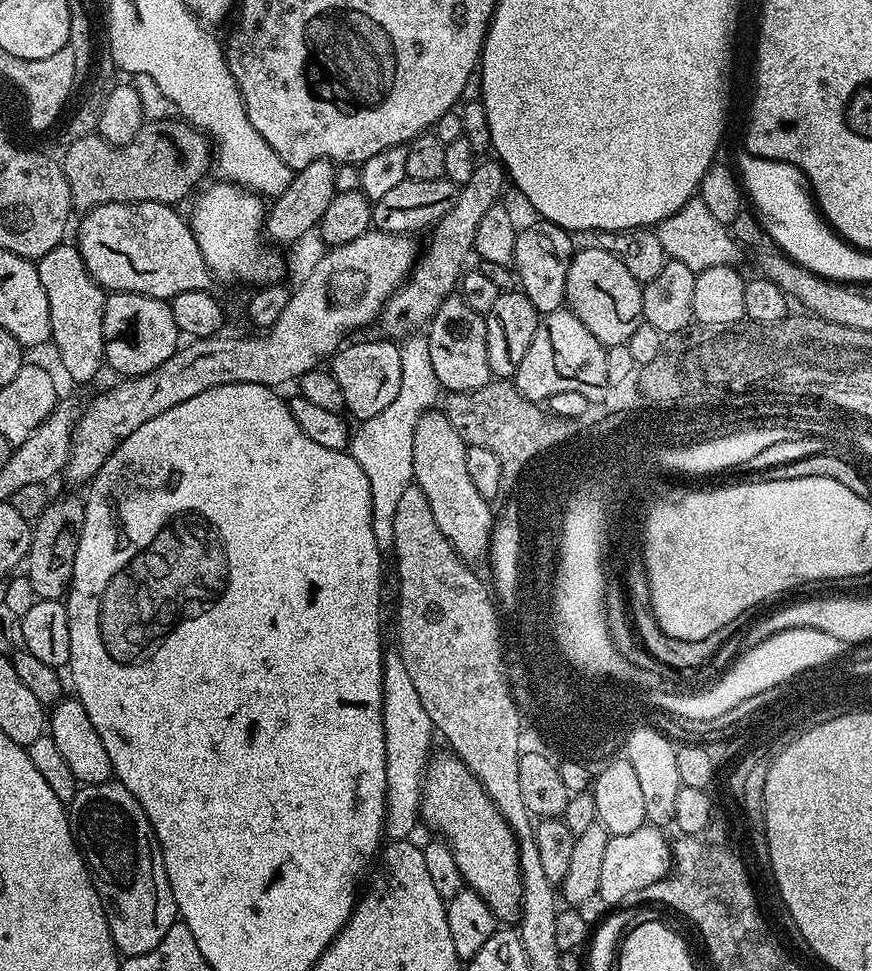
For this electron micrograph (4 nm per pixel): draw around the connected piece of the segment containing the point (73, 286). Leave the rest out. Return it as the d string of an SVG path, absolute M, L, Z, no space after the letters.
M62 242L54 246L54 250L40 257L36 269L38 278L42 278L42 290L46 290L46 302L50 310L50 341L57 348L67 373L76 380L77 385L84 386L106 364L102 330L105 289L88 273L79 247L72 242Z

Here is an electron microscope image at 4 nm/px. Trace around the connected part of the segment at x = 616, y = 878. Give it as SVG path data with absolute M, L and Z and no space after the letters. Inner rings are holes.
M645 824L634 834L609 836L606 854L602 858L602 879L598 881L599 903L620 906L627 896L635 897L646 886L654 886L662 878L666 878L672 871L672 844L664 837L661 829Z

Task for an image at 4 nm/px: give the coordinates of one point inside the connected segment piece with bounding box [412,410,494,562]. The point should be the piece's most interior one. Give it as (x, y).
(462, 514)

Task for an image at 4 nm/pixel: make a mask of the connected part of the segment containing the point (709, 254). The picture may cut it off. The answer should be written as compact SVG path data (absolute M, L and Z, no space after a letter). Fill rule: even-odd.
M698 198L687 200L670 218L661 220L654 231L658 242L662 242L662 250L668 260L682 262L682 266L690 266L694 273L710 270L710 266L739 265L741 245L732 235L729 225L718 222L713 212Z

